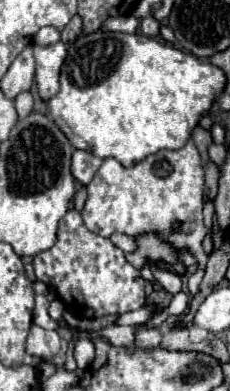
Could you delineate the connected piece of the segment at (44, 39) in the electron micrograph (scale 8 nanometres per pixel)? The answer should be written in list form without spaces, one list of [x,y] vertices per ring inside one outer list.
[[[52,26],[42,28],[42,30],[36,34],[36,38],[34,38],[34,44],[42,44],[42,46],[46,46],[46,44],[56,44],[56,42],[60,42],[60,32],[58,32],[56,28],[52,28]]]

